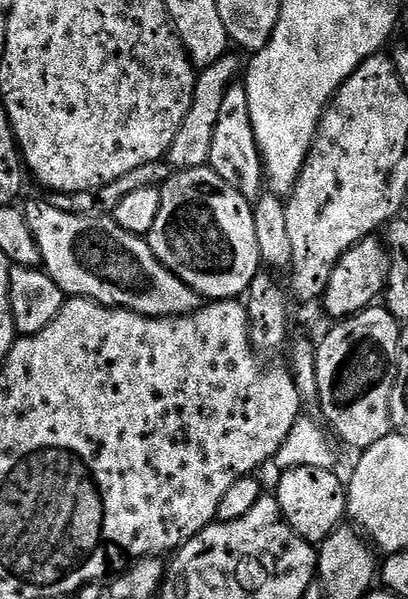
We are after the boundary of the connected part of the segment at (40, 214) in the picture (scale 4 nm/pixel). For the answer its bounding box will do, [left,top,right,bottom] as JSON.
[23,202,201,316]

